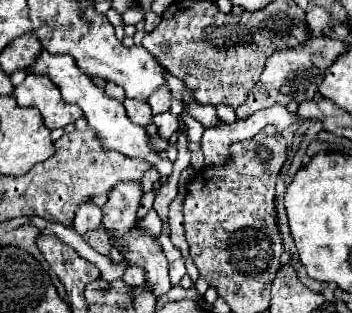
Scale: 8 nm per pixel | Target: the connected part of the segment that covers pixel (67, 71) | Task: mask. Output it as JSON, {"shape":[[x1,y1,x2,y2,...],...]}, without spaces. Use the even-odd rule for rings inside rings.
{"shape":[[40,51,40,55,36,57,34,65,30,67,34,73,38,75,48,75,58,87,60,87,60,93,62,93,62,99,66,103,76,103,82,111,84,111,84,117,88,119,88,125,92,129,96,129,100,141,102,141,102,147,104,149,112,149,112,151,118,151,118,153,124,153,128,157,134,157,134,159,144,159,148,161,152,167,158,169,158,173,162,177,168,177,172,173,172,161,170,159,162,159,156,151,150,149,148,145,148,135,146,135,146,129,132,123,126,115,126,109,122,105,122,101,116,101,116,99,110,99,102,87,96,87,92,83,92,77,90,75,84,75,84,71,80,71,76,67,76,61,70,57,70,55,52,55,48,51]]}

